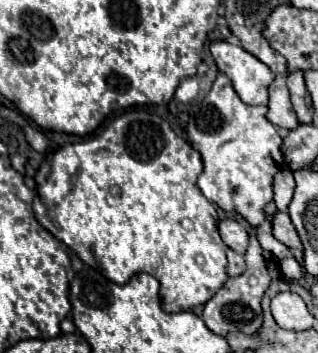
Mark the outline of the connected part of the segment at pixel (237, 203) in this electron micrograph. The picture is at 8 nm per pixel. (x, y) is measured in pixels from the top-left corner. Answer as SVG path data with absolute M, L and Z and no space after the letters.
M218 73L210 93L198 107L192 109L192 123L188 125L188 141L196 151L200 151L204 161L204 171L198 177L198 189L210 203L216 203L220 209L240 213L250 227L258 227L264 221L264 207L272 203L274 197L272 191L274 175L284 165L282 137L278 135L278 127L266 119L266 111L268 111L266 105L242 103L230 79L224 73Z

